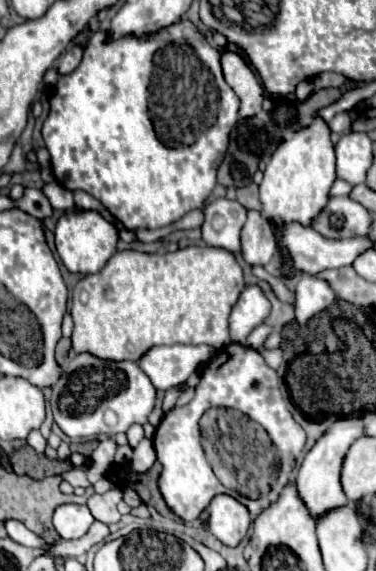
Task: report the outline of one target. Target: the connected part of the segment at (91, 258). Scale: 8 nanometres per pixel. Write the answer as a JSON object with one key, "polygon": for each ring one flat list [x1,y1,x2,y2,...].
{"polygon":[[97,210,63,214,55,228,55,246,63,264,71,272,79,272,79,274,93,274,101,270,105,262,117,252,117,240,119,240,119,230]]}

